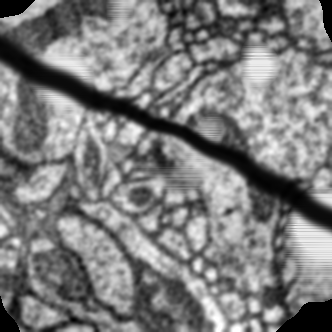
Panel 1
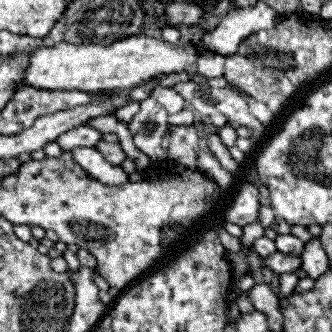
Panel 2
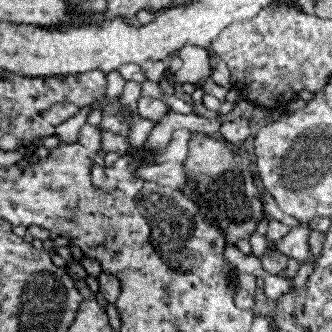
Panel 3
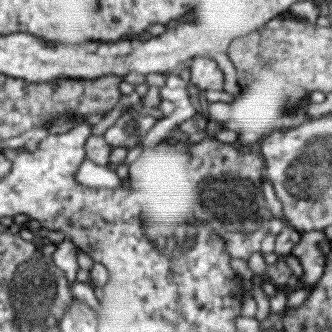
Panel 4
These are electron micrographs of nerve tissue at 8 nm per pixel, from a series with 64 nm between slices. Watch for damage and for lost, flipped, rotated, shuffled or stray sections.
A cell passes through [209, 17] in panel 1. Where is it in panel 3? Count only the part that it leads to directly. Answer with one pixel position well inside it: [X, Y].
[274, 262]

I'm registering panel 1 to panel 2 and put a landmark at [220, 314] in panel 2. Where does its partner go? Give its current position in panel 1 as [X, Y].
[280, 55]

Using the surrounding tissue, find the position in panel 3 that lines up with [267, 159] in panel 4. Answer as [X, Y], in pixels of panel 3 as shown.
[258, 151]

